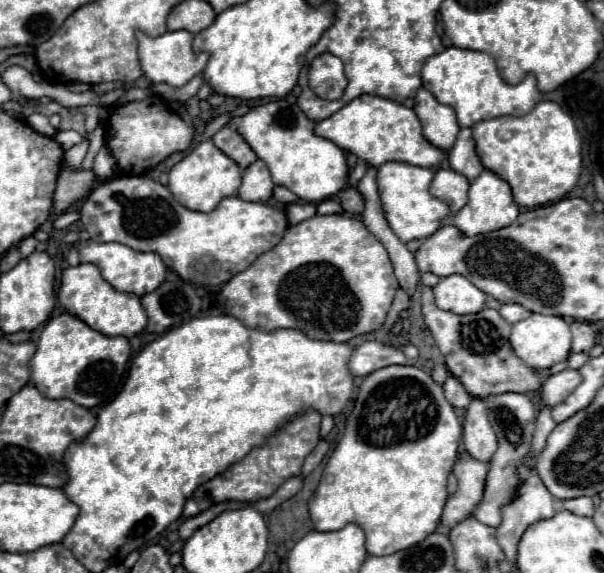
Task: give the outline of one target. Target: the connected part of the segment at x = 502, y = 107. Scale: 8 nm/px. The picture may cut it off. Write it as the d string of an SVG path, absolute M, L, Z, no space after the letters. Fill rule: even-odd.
M445 48L441 54L431 56L421 70L423 88L429 90L441 104L451 106L457 112L457 120L461 128L471 128L473 124L497 116L523 116L527 114L539 100L541 92L535 86L533 74L517 84L509 86L501 80L497 72L495 60L485 52L461 50L461 48Z

